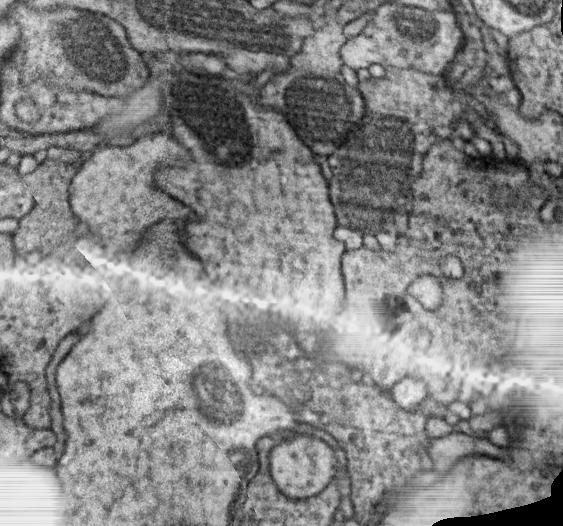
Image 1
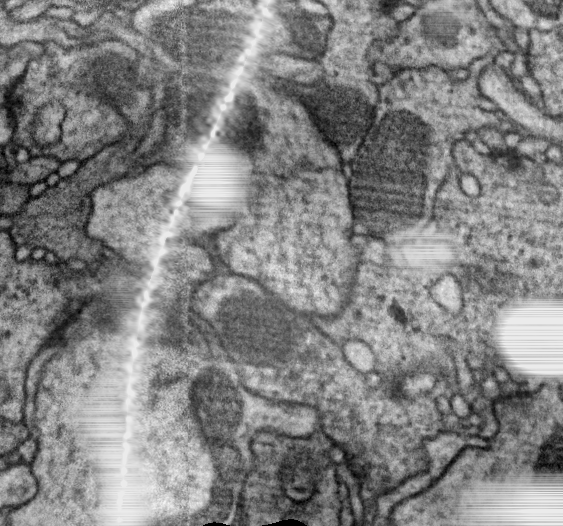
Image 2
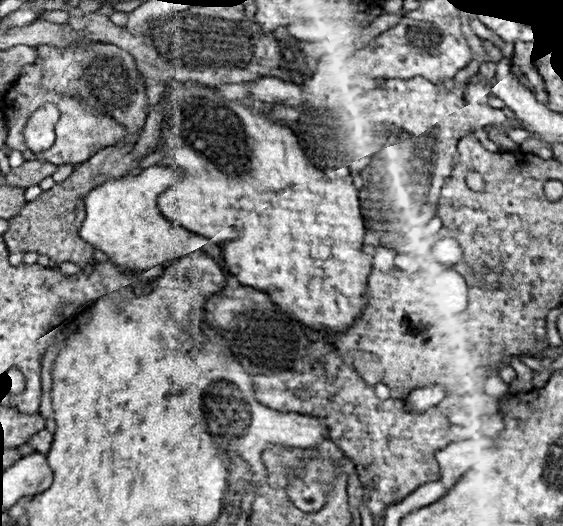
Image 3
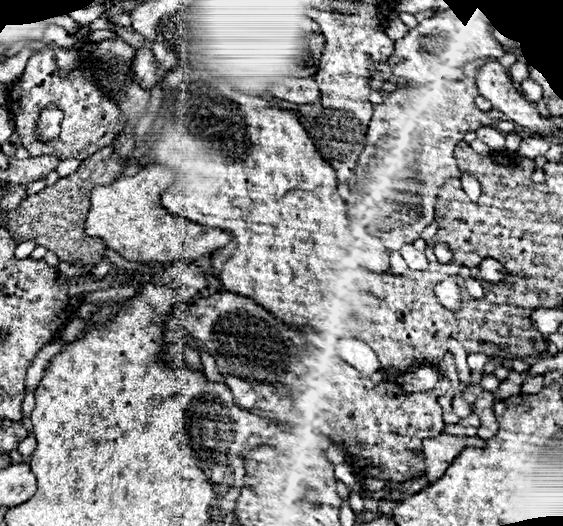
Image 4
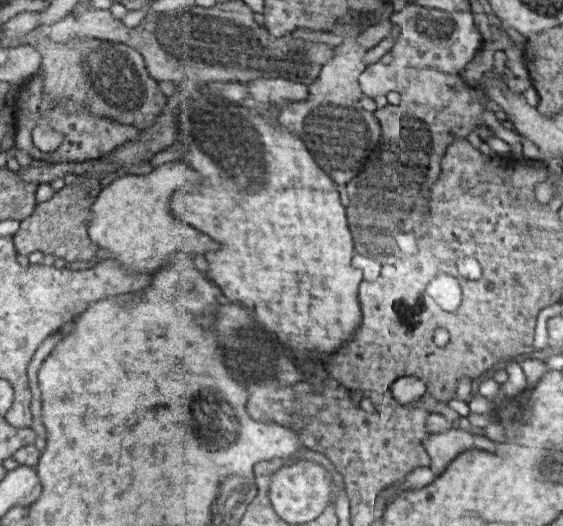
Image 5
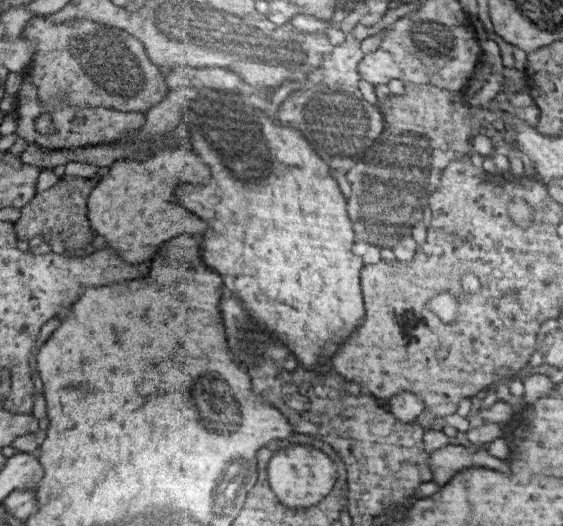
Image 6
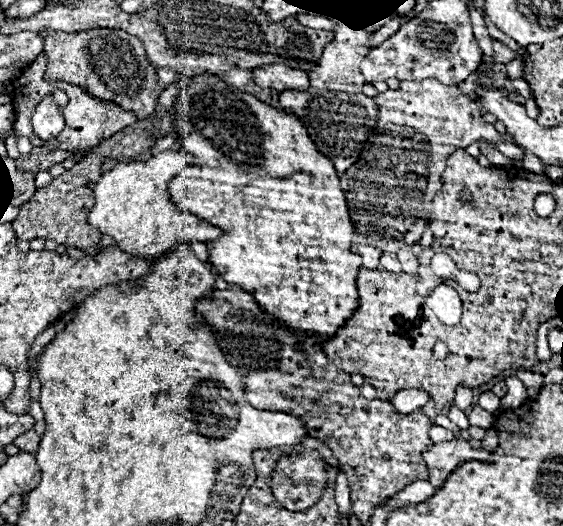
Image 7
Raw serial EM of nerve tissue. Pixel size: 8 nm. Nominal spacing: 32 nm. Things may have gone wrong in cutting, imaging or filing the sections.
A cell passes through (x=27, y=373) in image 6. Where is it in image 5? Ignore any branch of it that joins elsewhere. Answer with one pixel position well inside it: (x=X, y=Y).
(x=4, y=310)

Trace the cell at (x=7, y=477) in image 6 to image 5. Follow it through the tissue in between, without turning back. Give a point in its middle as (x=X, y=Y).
(x=22, y=487)

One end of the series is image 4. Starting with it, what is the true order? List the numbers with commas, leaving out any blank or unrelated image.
4, 2, 3, 7, 5, 1, 6

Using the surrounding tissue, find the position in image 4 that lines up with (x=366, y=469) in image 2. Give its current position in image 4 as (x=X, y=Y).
(x=366, y=470)

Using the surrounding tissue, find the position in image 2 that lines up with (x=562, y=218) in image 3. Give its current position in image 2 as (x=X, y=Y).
(x=556, y=222)

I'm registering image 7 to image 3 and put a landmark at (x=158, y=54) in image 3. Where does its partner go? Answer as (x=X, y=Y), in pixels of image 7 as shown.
(x=167, y=40)

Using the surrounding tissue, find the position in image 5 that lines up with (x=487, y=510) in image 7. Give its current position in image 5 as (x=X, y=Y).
(x=487, y=497)

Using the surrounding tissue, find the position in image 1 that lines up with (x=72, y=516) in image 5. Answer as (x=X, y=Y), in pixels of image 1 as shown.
(x=90, y=518)

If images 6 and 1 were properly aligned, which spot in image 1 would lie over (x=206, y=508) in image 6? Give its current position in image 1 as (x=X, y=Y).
(x=224, y=523)

